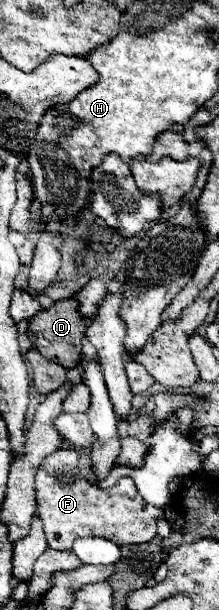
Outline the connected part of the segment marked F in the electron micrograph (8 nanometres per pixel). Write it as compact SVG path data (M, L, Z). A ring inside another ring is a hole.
M58 448L42 460L36 476L36 504L38 516L44 522L44 532L50 548L72 550L78 538L106 538L118 546L144 544L156 536L156 518L162 514L160 508L150 506L136 490L132 478L124 476L110 490L92 488L86 478L80 478L78 452Z

